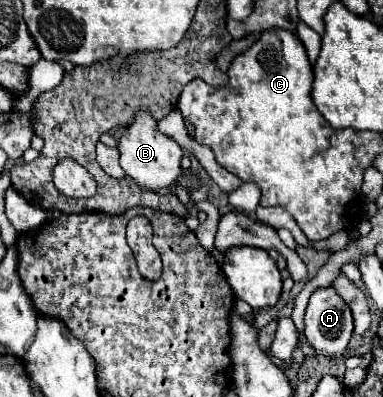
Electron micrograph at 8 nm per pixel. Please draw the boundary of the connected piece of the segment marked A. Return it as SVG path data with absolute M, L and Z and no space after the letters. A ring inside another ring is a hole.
M320 287L312 293L306 319L304 335L308 343L322 355L342 353L352 337L352 311L334 287Z

